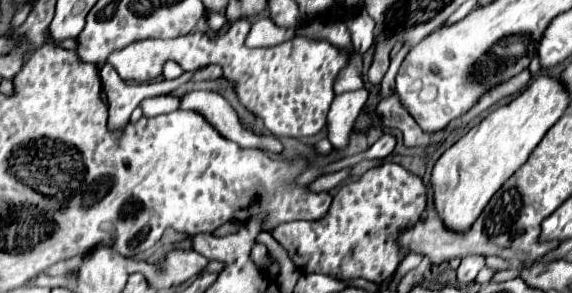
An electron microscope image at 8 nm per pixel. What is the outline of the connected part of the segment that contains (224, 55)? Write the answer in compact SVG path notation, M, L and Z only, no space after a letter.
M241 18L235 20L223 34L217 34L215 38L209 38L207 34L187 34L187 36L179 36L175 40L141 40L141 42L133 42L131 46L123 48L123 50L115 50L107 56L107 62L117 70L117 74L123 80L137 80L137 82L145 82L145 80L153 80L157 76L163 74L163 64L167 60L177 62L185 72L193 72L199 68L205 68L209 64L219 64L223 68L223 78L227 82L231 82L239 102L257 118L261 118L265 122L265 126L269 128L269 132L273 132L275 136L291 136L291 138L303 138L303 136L313 136L317 134L321 128L325 128L325 118L329 112L329 106L333 102L333 80L339 74L339 70L349 63L349 55L339 52L331 42L327 42L325 38L305 38L305 36L293 36L291 40L273 46L273 48L247 48L245 46L245 38L251 30L251 20L249 18Z

